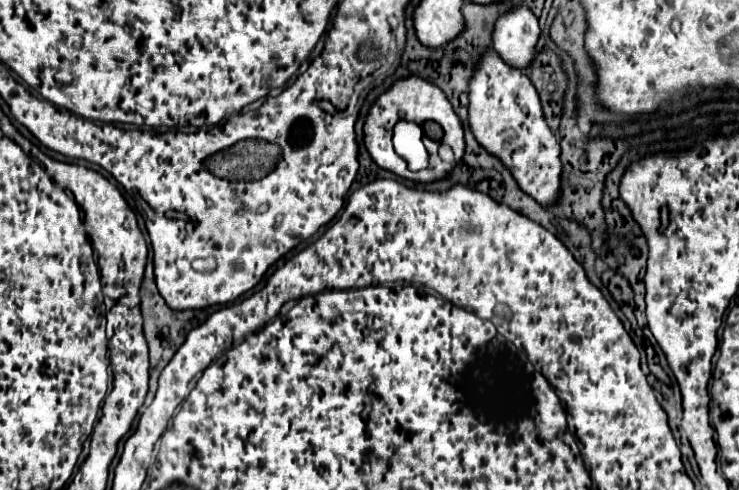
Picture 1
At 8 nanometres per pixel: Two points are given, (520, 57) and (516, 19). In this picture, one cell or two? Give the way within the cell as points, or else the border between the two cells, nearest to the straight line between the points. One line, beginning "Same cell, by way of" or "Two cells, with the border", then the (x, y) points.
Same cell, by way of (516, 38)

